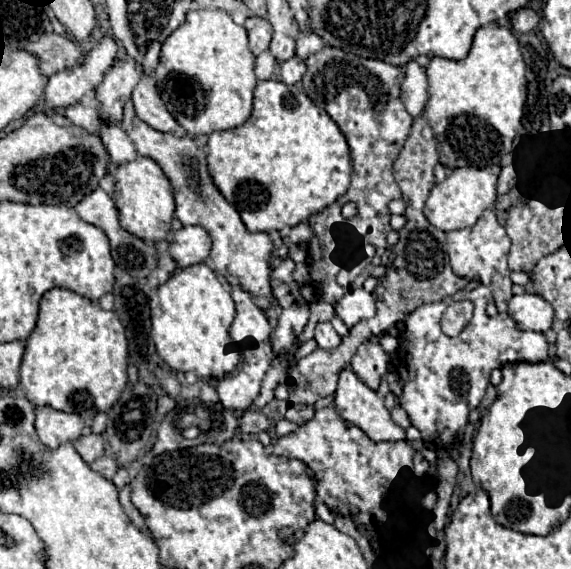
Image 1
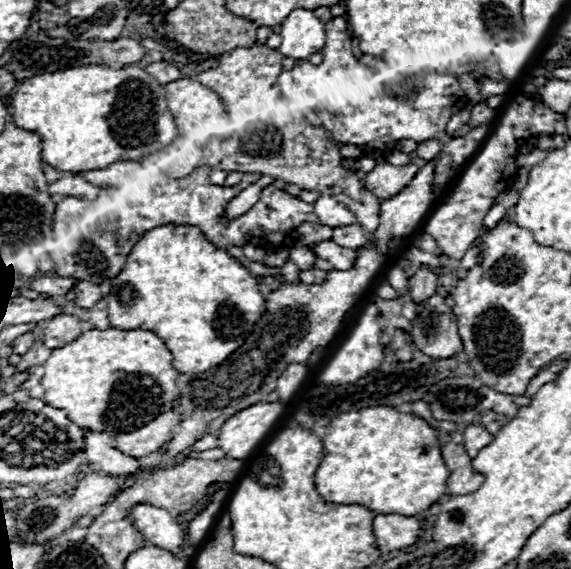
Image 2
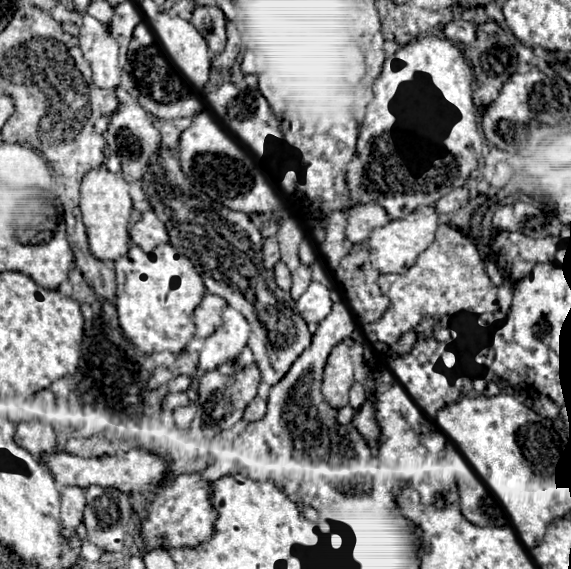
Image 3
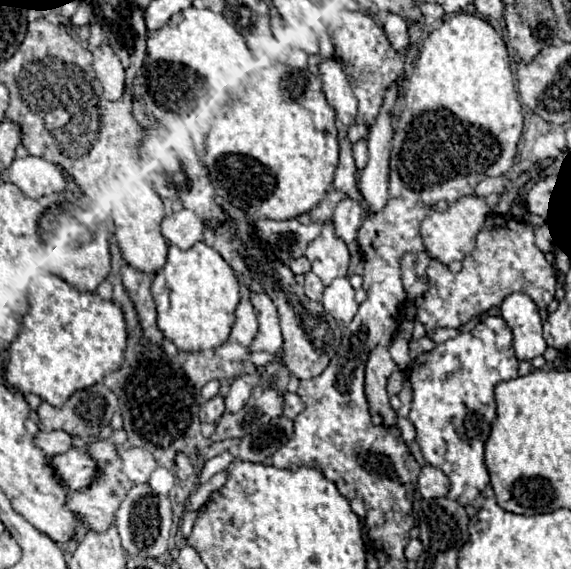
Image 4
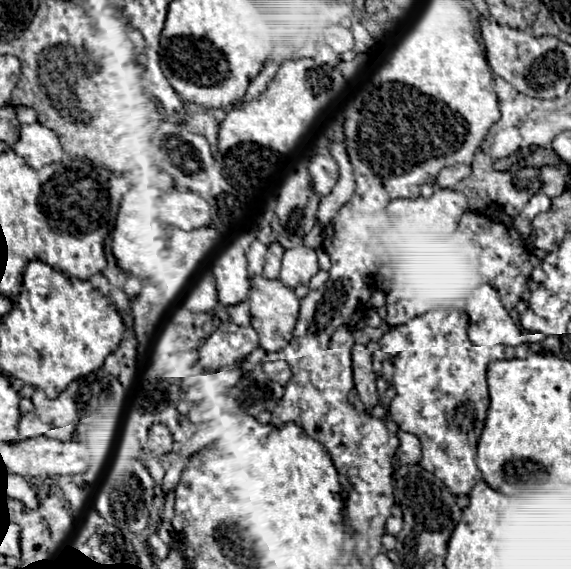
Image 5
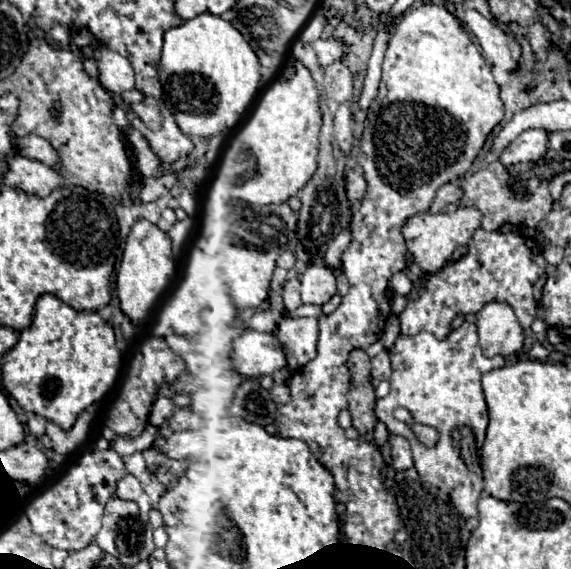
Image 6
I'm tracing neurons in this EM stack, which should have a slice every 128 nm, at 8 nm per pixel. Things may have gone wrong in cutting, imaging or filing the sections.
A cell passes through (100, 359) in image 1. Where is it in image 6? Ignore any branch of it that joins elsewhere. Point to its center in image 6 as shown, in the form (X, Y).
(68, 360)

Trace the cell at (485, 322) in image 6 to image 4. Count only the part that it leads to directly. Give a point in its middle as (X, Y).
(519, 310)

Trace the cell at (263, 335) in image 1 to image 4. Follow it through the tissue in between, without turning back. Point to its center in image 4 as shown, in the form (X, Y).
(244, 331)

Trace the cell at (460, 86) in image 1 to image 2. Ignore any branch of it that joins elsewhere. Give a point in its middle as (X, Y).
(86, 117)

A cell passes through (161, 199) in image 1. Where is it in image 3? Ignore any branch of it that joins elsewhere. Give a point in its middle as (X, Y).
(105, 206)

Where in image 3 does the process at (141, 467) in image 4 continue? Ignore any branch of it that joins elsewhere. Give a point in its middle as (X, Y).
(94, 447)

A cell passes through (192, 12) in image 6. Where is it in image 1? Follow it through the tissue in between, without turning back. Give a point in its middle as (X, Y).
(118, 86)

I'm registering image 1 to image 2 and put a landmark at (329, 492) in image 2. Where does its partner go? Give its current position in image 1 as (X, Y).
(47, 297)

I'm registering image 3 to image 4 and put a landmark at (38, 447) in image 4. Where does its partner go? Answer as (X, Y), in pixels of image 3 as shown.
(2, 440)

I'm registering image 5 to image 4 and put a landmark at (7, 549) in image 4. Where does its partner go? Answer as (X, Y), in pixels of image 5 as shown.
(22, 534)

